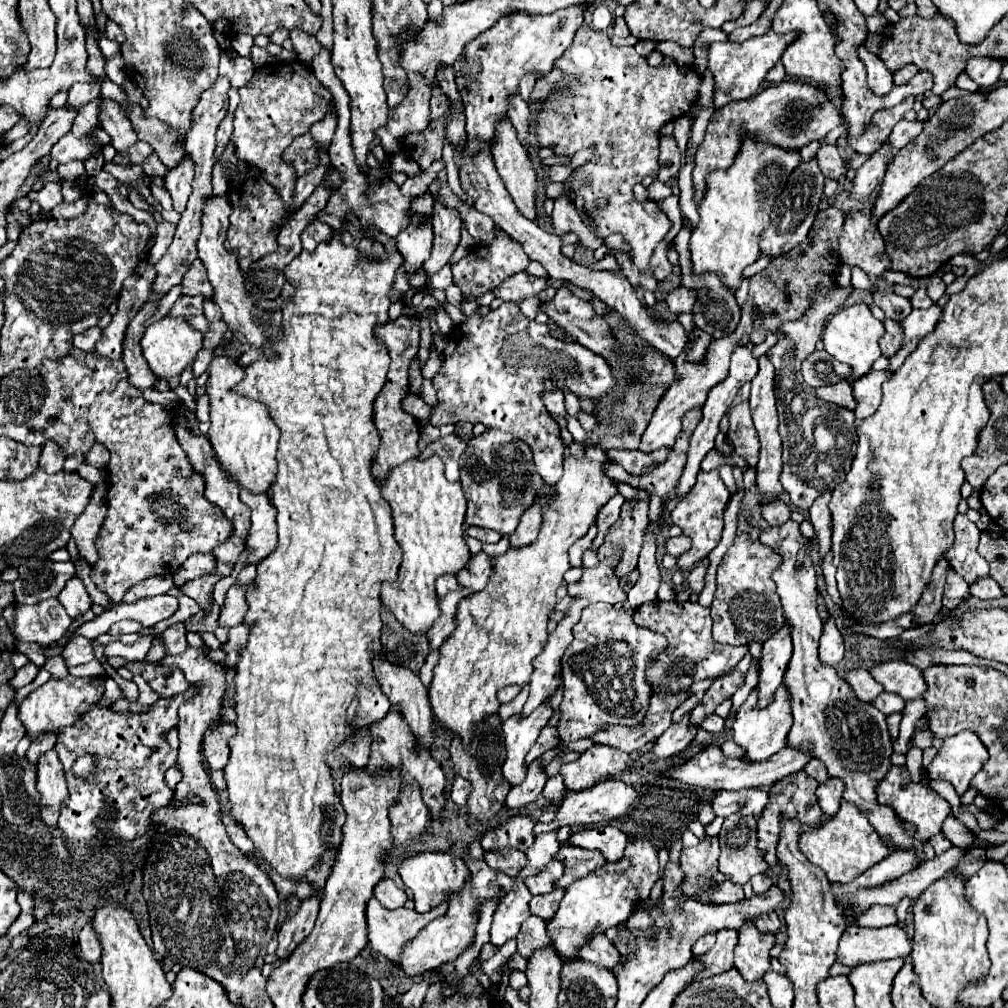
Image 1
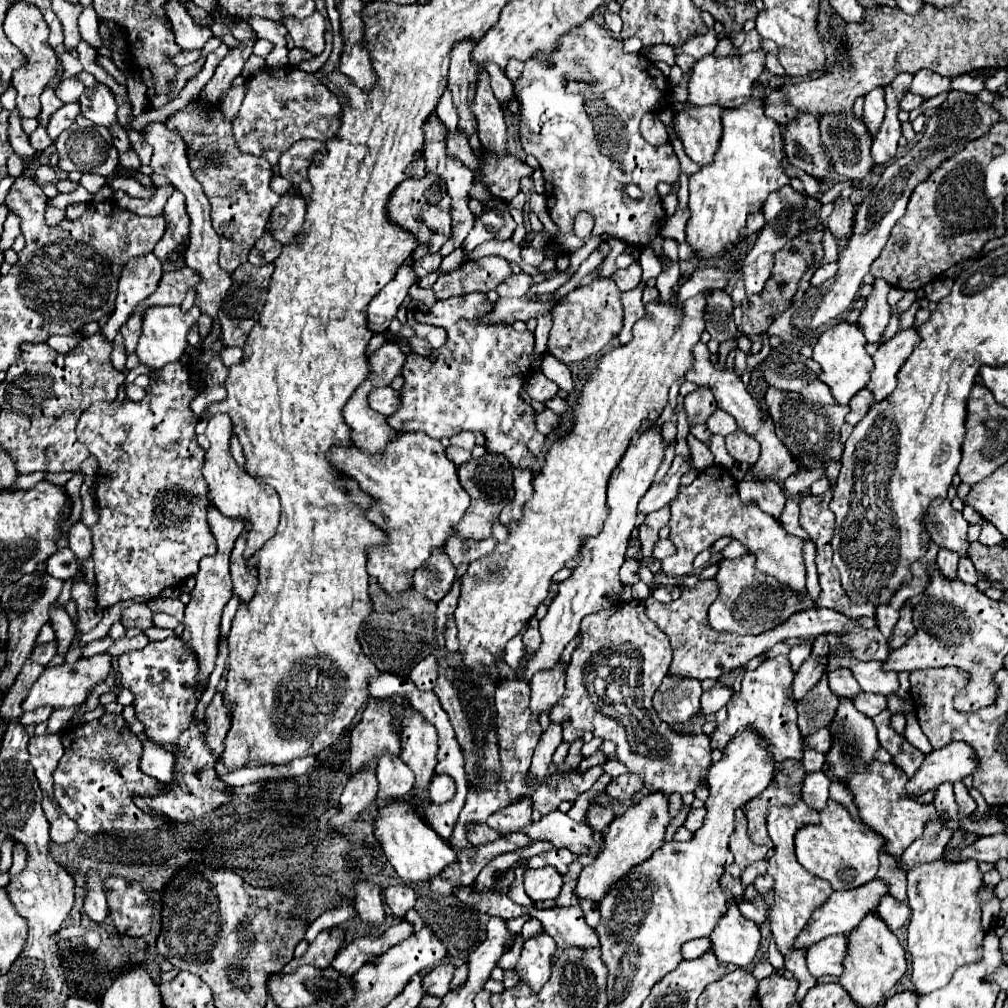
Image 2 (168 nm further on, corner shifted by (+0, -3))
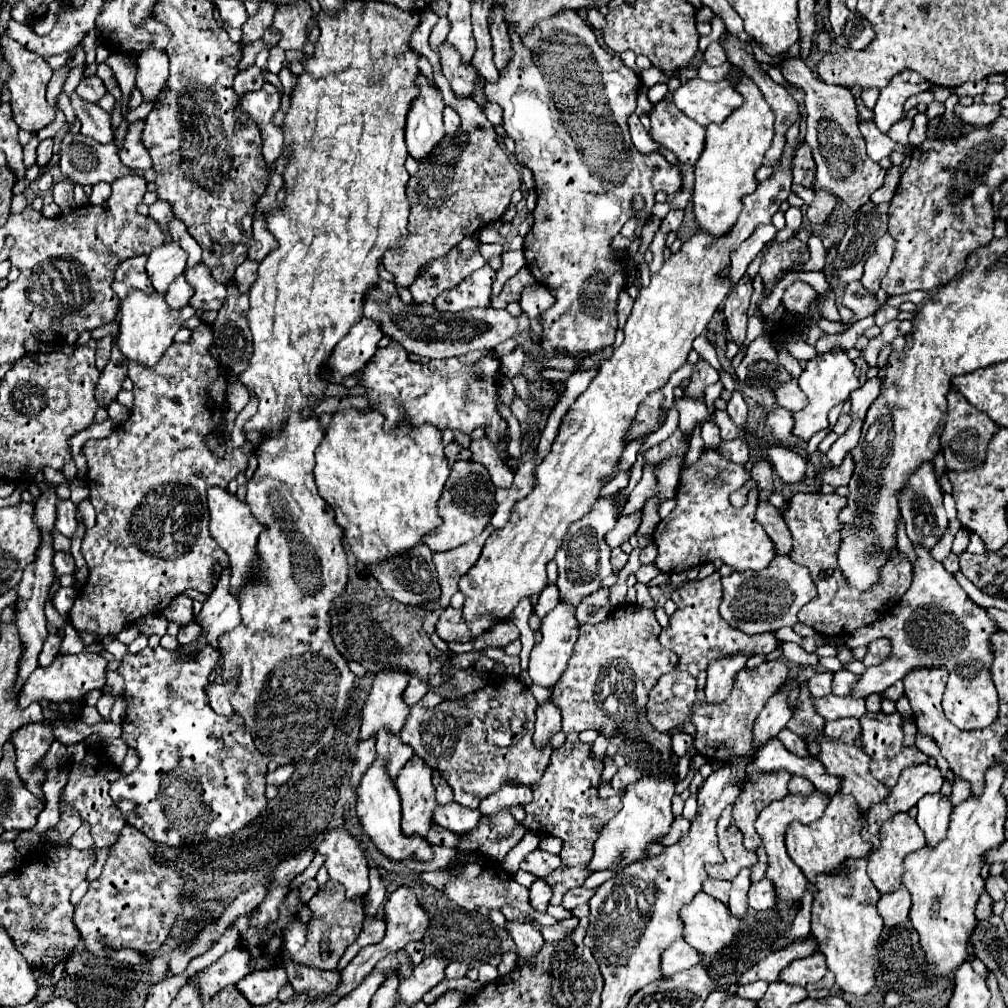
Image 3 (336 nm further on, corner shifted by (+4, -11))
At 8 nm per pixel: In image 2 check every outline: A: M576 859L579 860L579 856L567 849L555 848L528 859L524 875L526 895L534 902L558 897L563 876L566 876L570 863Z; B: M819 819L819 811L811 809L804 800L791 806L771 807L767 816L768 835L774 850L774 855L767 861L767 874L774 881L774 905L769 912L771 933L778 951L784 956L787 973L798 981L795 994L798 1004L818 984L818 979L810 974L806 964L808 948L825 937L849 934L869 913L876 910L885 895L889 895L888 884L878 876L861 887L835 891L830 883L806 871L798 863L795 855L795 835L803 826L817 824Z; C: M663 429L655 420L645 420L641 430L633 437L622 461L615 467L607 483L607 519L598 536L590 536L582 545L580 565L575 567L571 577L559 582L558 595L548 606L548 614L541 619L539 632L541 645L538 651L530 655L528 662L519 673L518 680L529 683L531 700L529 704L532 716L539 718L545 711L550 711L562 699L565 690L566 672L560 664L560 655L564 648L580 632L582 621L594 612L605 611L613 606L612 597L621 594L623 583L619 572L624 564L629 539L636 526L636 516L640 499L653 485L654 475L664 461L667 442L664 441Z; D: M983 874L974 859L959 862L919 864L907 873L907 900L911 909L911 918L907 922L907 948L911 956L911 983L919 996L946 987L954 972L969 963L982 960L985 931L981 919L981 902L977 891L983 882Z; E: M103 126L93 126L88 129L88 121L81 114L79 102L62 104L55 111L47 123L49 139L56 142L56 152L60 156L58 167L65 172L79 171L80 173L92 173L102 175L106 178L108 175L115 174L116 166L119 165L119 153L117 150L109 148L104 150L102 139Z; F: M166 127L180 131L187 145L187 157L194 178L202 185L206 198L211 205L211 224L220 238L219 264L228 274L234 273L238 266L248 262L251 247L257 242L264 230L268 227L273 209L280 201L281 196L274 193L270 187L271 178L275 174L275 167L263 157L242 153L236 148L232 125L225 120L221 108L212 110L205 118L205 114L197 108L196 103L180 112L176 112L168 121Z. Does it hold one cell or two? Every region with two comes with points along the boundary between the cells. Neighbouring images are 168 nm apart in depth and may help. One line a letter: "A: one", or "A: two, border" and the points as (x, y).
A: two, border (528, 867), (550, 865), (562, 876)
B: two, border (833, 890), (809, 917), (809, 921), (794, 940), (796, 948), (807, 948)
C: two, border (559, 663), (539, 671), (529, 681), (529, 684)
D: one
E: two, border (80, 114), (68, 127), (55, 140)
F: one

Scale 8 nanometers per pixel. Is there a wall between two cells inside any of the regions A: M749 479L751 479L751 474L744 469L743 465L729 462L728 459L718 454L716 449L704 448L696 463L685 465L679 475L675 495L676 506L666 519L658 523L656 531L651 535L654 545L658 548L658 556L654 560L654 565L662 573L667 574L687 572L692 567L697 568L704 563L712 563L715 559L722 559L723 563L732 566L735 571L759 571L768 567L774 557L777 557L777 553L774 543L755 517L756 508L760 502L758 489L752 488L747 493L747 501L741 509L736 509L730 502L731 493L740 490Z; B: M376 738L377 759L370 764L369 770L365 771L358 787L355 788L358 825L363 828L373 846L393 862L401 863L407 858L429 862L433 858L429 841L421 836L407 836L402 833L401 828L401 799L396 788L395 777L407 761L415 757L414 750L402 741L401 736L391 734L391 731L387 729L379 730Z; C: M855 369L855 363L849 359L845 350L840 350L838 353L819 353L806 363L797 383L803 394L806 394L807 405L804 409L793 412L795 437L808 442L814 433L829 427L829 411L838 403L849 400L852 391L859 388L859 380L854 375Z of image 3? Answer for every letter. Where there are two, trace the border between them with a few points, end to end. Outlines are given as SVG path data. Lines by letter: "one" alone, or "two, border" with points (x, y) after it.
A: one
B: two, border (377, 759), (386, 763), (386, 772), (394, 778)
C: one

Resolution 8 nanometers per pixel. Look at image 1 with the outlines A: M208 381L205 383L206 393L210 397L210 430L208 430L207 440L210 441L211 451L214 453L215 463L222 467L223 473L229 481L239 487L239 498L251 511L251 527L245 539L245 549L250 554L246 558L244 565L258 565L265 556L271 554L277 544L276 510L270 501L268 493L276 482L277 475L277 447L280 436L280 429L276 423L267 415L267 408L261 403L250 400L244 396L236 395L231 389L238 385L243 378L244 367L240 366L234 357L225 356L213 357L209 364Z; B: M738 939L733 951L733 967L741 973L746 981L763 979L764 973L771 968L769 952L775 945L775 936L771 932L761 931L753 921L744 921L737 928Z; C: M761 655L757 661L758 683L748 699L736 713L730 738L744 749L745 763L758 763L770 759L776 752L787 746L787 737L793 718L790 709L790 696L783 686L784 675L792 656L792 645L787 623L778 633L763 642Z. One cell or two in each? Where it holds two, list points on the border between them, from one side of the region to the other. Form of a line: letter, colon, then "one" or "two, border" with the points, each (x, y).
A: two, border (240, 490), (247, 490), (251, 494), (267, 494)
B: one
C: two, border (782, 685), (774, 692), (770, 703), (762, 708), (754, 706), (756, 699), (755, 691)

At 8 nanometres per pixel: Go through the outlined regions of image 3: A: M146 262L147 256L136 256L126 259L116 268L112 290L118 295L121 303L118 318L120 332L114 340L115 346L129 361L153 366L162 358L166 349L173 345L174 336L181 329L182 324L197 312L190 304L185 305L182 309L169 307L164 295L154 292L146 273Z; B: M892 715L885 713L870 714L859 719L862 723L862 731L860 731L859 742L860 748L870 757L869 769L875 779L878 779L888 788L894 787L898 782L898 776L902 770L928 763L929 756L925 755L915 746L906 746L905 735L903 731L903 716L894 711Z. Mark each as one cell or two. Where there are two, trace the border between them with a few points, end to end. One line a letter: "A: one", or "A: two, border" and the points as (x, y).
A: two, border (153, 292), (132, 289), (121, 300)
B: one

